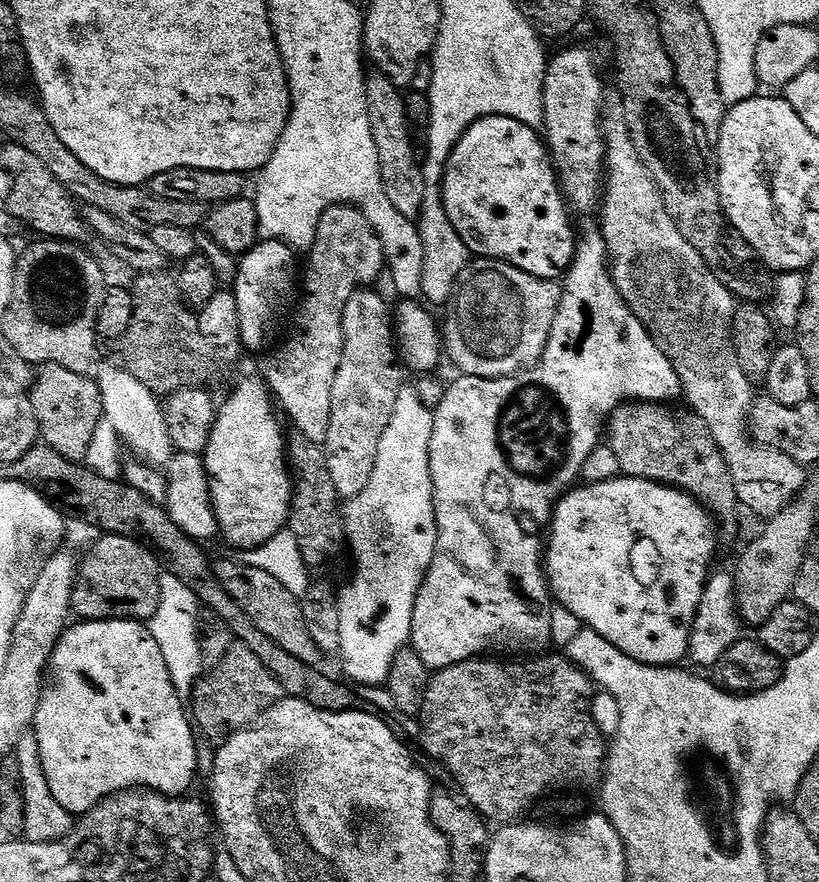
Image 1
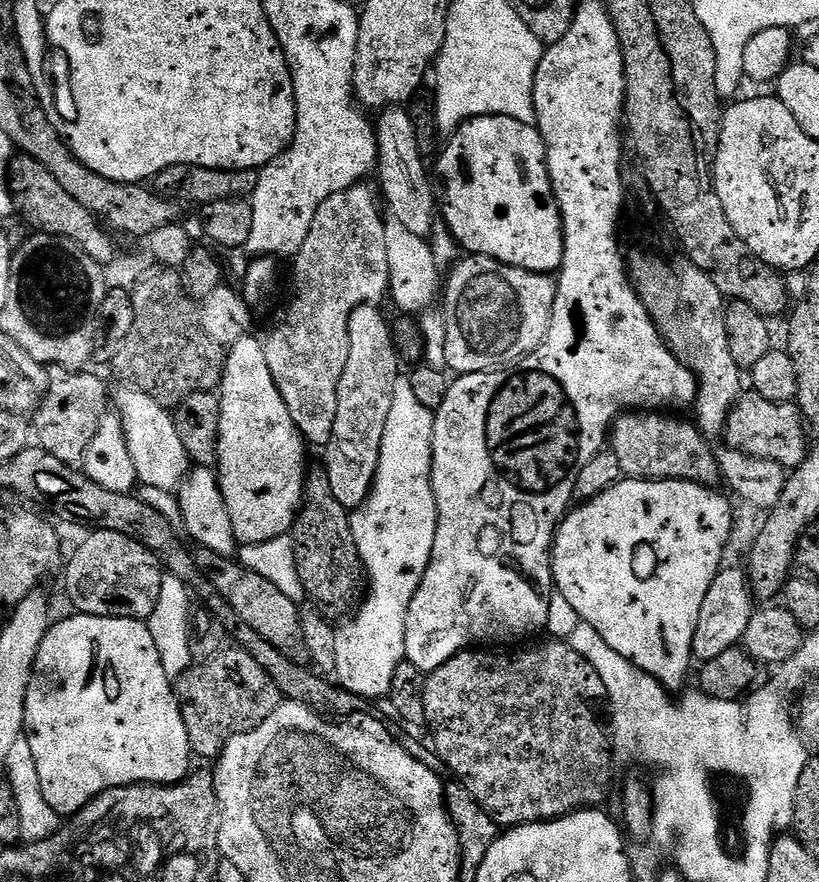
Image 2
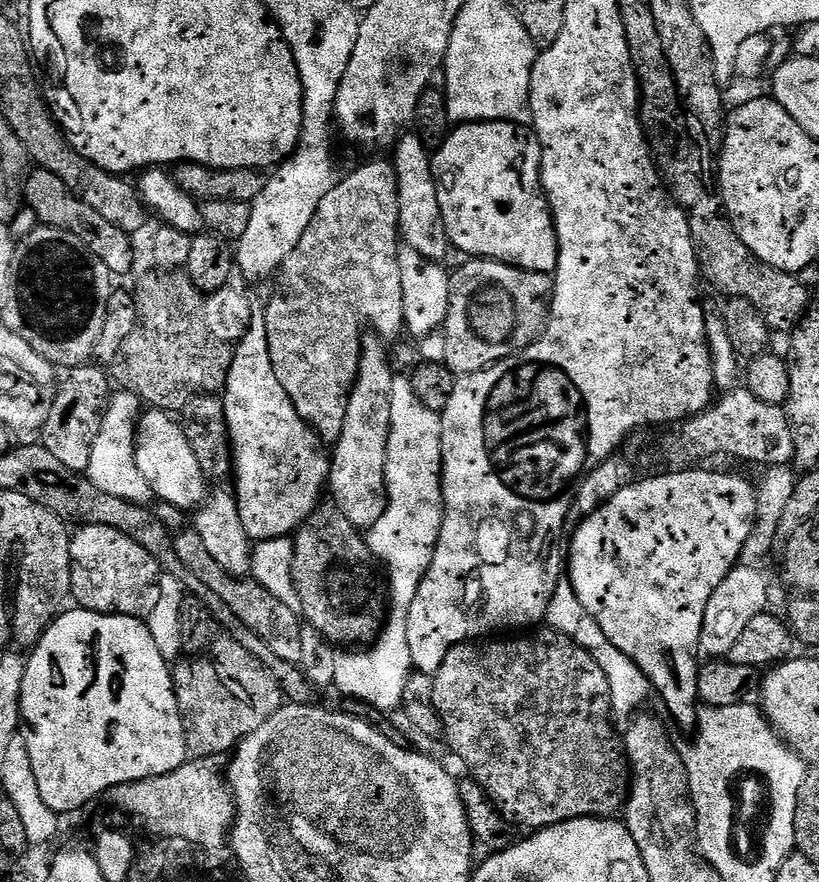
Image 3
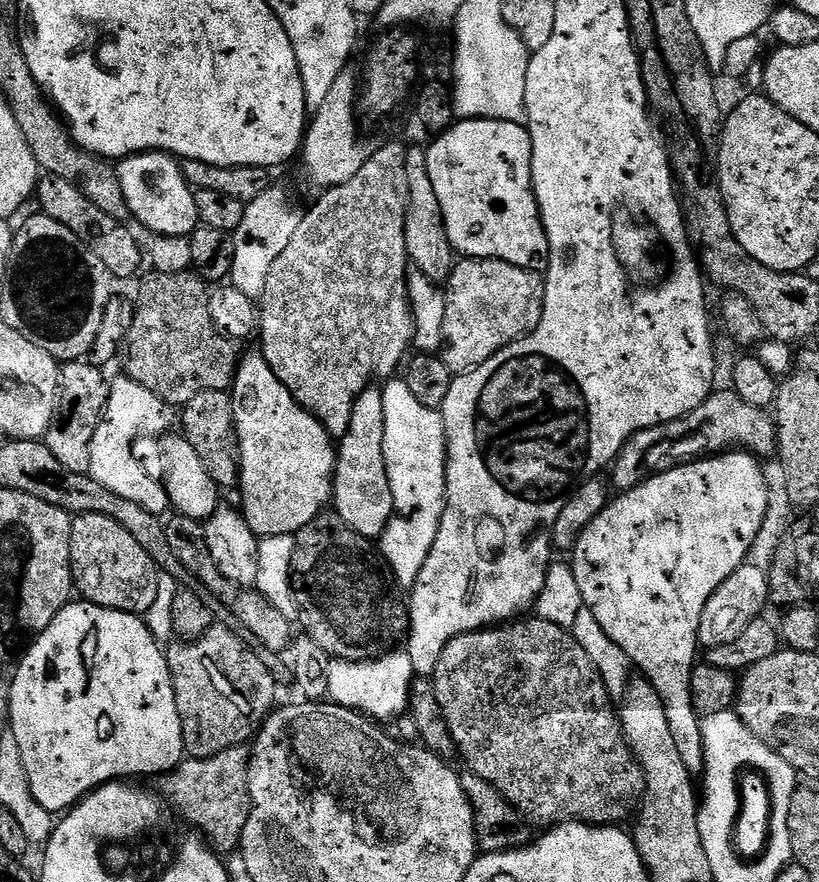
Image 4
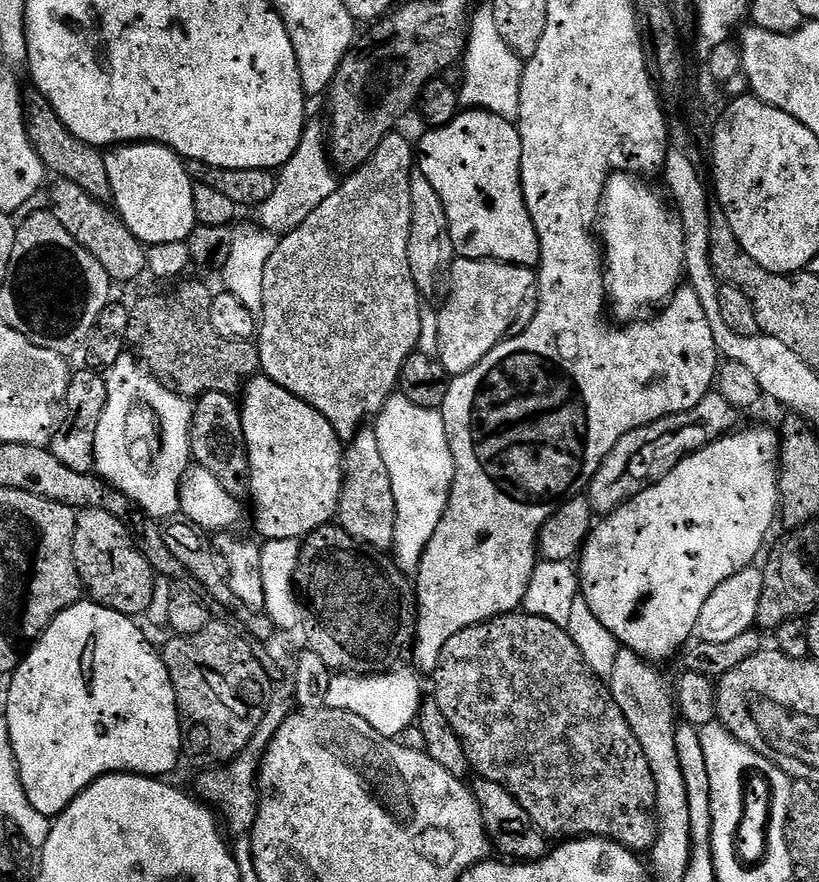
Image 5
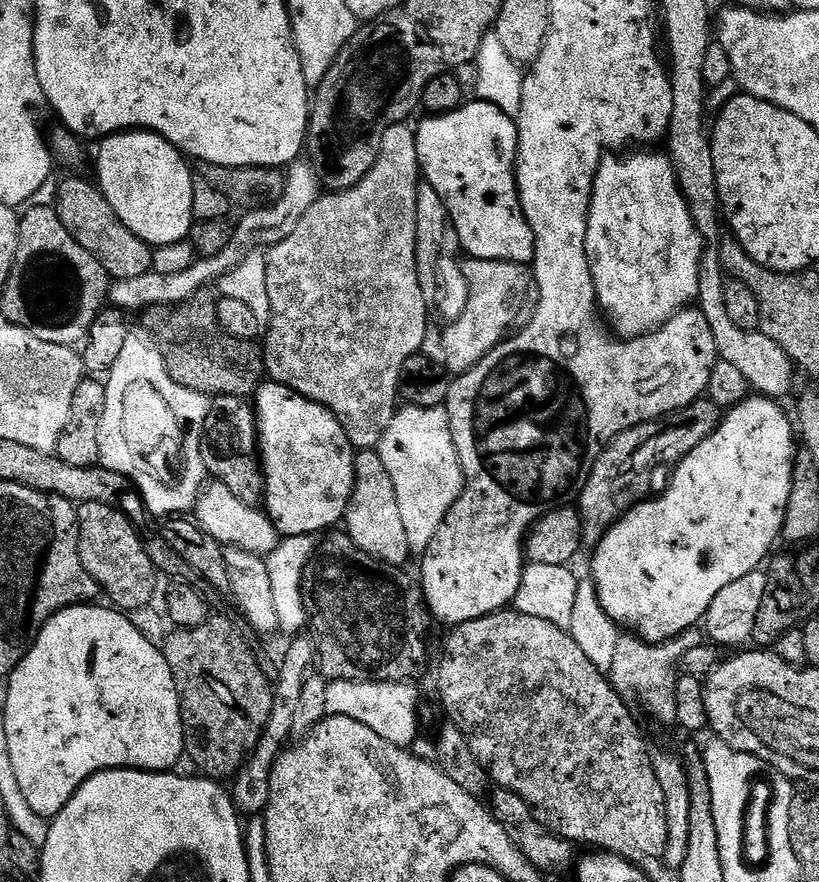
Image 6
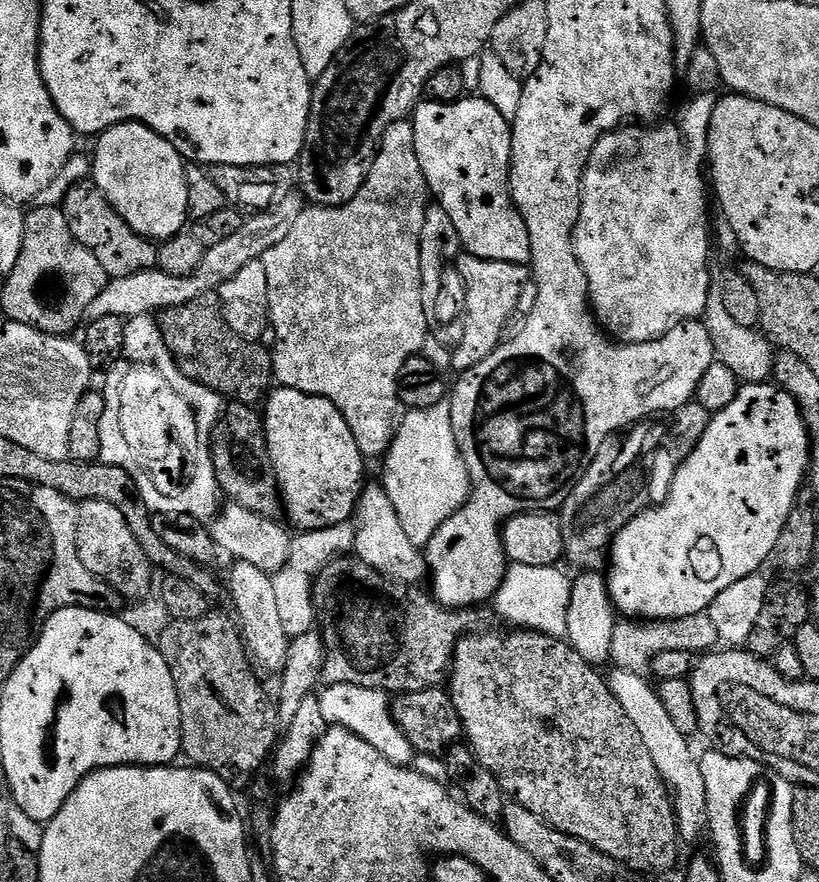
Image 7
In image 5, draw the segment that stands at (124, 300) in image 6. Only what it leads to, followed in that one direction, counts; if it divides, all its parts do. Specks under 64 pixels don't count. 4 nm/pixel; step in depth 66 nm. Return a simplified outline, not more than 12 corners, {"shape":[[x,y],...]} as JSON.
{"shape":[[309,119],[259,227],[287,234],[338,187],[326,128]]}

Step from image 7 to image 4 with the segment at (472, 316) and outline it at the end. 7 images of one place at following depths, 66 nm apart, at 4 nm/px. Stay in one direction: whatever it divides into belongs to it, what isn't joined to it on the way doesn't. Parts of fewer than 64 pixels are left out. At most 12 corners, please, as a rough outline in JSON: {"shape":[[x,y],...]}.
{"shape":[[464,258],[446,281],[453,374],[535,330],[544,282]]}

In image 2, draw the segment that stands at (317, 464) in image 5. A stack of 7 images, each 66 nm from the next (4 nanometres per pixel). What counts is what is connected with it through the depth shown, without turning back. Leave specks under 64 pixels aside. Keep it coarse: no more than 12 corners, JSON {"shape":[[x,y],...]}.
{"shape":[[259,335],[227,349],[214,468],[237,541],[287,536],[306,441]]}

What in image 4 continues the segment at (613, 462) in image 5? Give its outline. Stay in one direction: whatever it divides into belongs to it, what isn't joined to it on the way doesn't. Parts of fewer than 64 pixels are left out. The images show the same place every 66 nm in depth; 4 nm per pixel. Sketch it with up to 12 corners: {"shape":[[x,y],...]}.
{"shape":[[735,390],[635,432],[614,461],[617,489],[670,438],[674,466],[733,450],[775,457],[773,413]]}

